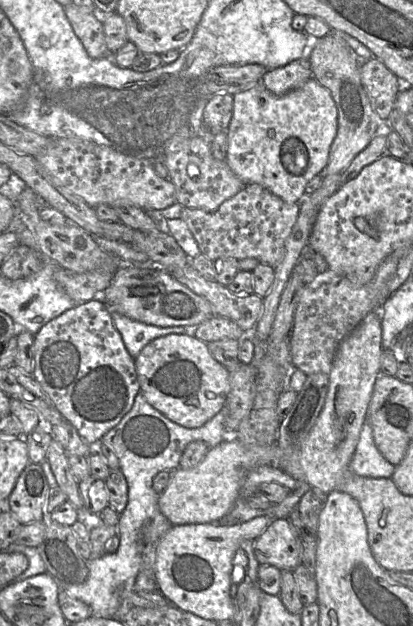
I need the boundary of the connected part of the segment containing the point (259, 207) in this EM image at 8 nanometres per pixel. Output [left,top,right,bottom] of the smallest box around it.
[181,184,300,267]

